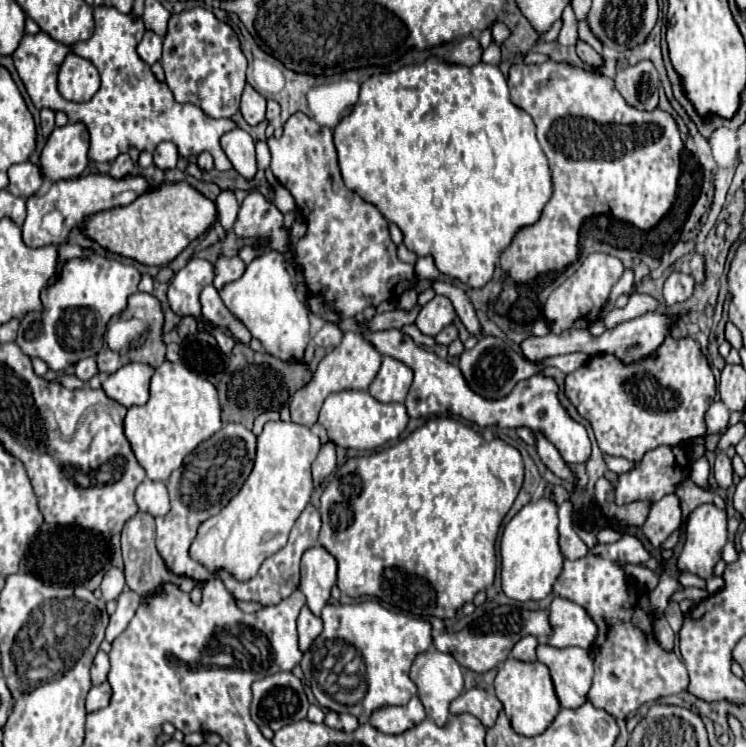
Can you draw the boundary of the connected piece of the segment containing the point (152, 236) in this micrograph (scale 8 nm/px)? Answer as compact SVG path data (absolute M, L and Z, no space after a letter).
M163 181L159 183L159 189L143 193L125 207L91 215L85 223L85 235L113 253L135 259L143 265L163 267L171 263L191 241L199 239L215 221L217 207L211 199L207 199L187 181Z

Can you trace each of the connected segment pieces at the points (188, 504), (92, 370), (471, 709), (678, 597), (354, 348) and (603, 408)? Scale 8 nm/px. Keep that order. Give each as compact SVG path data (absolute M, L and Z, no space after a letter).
M227 423L227 425L223 425L219 429L219 433L211 435L193 453L189 453L185 457L183 465L171 473L171 477L165 483L167 489L169 489L169 497L171 497L171 511L167 515L163 515L163 517L157 517L157 551L163 557L163 561L165 561L169 571L173 571L175 575L191 577L195 581L209 581L209 579L213 579L207 573L207 569L203 569L197 561L193 561L189 557L189 545L195 539L199 525L207 517L217 515L229 503L229 499L241 489L243 481L247 479L247 475L253 469L253 461L255 461L255 435L249 429L245 429L241 423Z
M87 357L83 361L77 363L77 369L75 369L75 375L81 379L81 381L89 381L93 375L97 375L97 363L93 357Z
M469 689L465 693L461 693L453 703L451 703L451 713L471 713L473 717L477 717L485 727L495 725L495 719L499 715L499 711L503 709L501 701L485 689Z
M684 588L683 590L677 591L670 599L670 601L675 601L680 603L684 599L692 600L695 603L699 603L703 599L707 598L709 593L706 589L698 588Z
M353 331L343 333L343 341L329 355L325 355L321 359L317 371L313 373L313 379L293 395L291 405L289 405L291 421L299 423L299 425L305 425L305 427L317 423L321 403L325 401L325 397L329 393L345 391L345 389L367 391L367 387L375 379L379 367L381 367L381 355L375 351L375 347L371 343L367 343L359 333L353 333Z
M667 337L667 341L659 345L659 357L655 357L655 361L639 361L639 365L623 365L623 361L611 357L611 353L593 355L587 363L565 377L565 395L575 405L577 413L591 423L603 453L639 461L649 449L659 445L677 445L683 439L705 435L703 417L715 397L715 377L697 341L691 337Z

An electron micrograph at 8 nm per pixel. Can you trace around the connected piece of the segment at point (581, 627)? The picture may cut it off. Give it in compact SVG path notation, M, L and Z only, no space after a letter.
M555 597L549 607L549 621L553 627L553 635L549 637L549 645L553 647L581 647L591 649L597 639L597 625L591 621L591 615L583 605L577 605L569 599Z

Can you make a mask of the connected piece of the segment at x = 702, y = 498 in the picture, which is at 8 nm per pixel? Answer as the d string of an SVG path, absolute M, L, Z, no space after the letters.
M685 479L679 487L677 487L677 497L681 499L681 510L682 510L682 523L687 519L687 515L703 505L703 503L715 503L719 509L725 509L725 501L715 493L715 491L703 491L699 489L691 479Z

